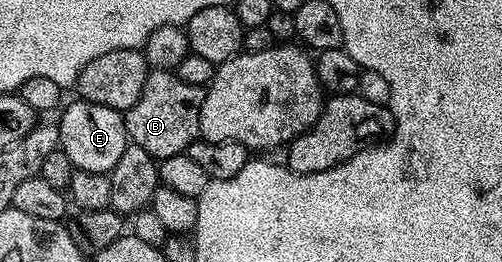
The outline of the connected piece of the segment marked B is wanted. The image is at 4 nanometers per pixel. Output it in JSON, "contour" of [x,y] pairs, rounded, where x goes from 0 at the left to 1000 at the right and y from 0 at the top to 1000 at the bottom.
{"contour":[[[299,267],[285,355],[277,355],[277,385],[247,427],[255,542],[277,553],[277,569],[293,569],[293,584],[315,615],[371,588],[376,557],[400,511],[396,431],[404,416],[408,351],[410,336],[357,309],[347,275]]]}

